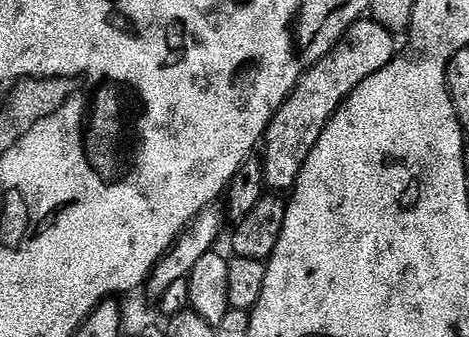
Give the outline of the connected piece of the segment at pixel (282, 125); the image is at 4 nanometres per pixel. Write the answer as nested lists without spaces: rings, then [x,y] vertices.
[[[359,20],[354,22],[343,32],[331,50],[311,70],[307,70],[302,75],[302,79],[298,81],[298,87],[289,94],[281,108],[270,118],[266,136],[260,143],[260,161],[267,191],[293,191],[296,180],[300,176],[300,168],[304,168],[304,160],[308,160],[312,148],[316,148],[316,140],[320,140],[320,132],[324,132],[324,128],[330,123],[332,116],[340,108],[340,104],[344,104],[348,95],[356,88],[360,88],[360,84],[364,84],[364,80],[368,80],[368,76],[380,72],[380,68],[384,68],[396,57],[394,38],[395,35],[391,30],[384,28],[376,21]]]

